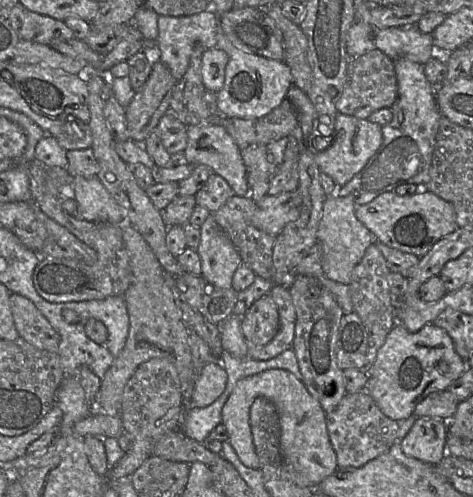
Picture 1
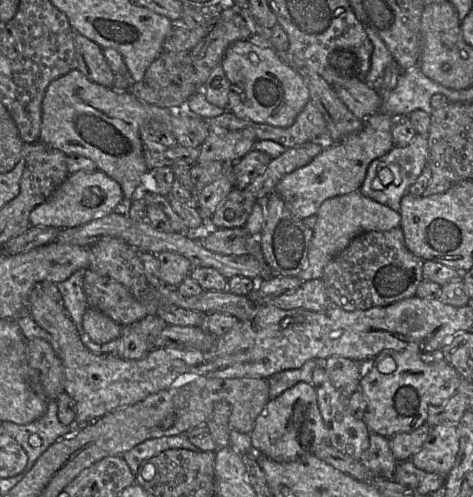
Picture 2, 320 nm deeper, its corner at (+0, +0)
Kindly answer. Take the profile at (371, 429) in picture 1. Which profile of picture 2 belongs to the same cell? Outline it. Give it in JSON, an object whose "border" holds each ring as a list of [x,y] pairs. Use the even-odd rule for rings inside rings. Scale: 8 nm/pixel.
{"border":[[[370,433],[369,447],[363,452],[360,462],[373,473],[387,479],[393,479],[396,465],[399,463],[393,456],[389,438]]]}

